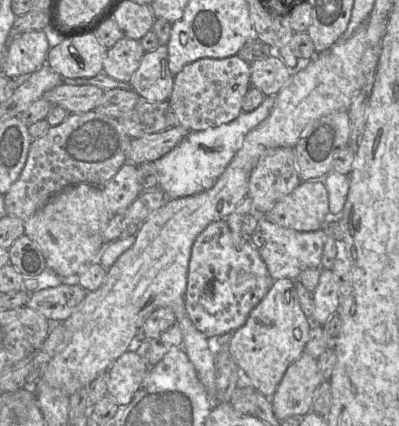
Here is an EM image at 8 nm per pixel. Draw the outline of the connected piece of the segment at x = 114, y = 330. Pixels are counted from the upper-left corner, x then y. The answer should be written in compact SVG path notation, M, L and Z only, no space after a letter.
M367 20L347 40L339 40L327 50L317 53L312 59L299 59L299 69L294 70L289 82L274 97L274 105L268 117L252 129L245 137L225 171L212 188L202 193L181 198L168 199L139 226L135 243L125 251L107 270L101 287L86 294L83 302L64 321L65 334L60 350L46 365L42 378L52 387L62 390L68 396L87 387L99 375L108 372L114 361L124 352L133 349L138 329L146 318L159 308L170 308L183 334L182 348L193 364L198 379L208 396L215 403L216 366L208 338L191 321L185 307L188 265L192 245L197 236L212 222L225 220L248 195L249 177L261 156L268 150L293 148L305 130L320 117L334 111L349 110L356 92L367 82L371 73L377 71L380 56L370 46L367 37Z

